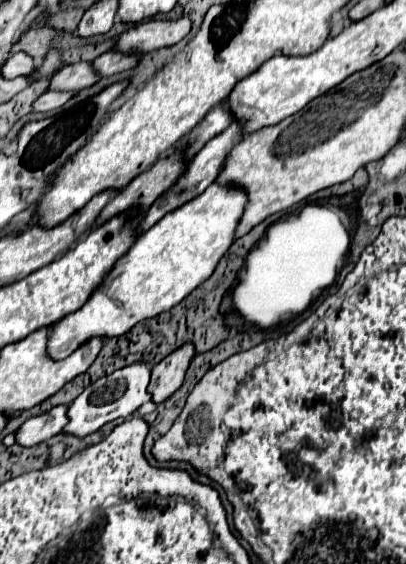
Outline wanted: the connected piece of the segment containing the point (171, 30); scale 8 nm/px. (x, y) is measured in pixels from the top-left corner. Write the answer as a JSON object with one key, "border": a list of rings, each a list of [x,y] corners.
{"border":[[[181,17],[175,21],[153,19],[123,33],[115,49],[127,51],[127,53],[135,53],[135,51],[149,53],[149,51],[179,43],[189,31],[191,31],[191,21],[187,17]]]}

